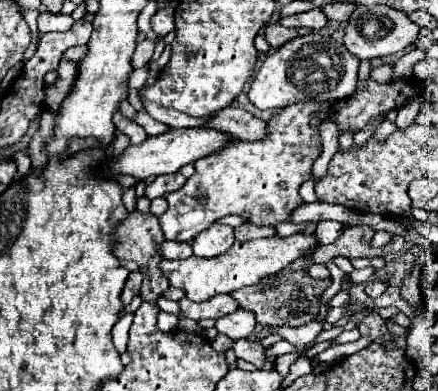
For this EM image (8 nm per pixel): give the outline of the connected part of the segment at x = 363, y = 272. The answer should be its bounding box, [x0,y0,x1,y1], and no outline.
[349,268,373,284]

